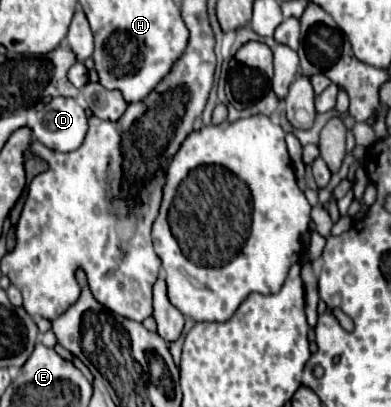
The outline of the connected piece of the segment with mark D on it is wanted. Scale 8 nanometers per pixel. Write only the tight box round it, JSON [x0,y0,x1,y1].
[30,98,88,152]

